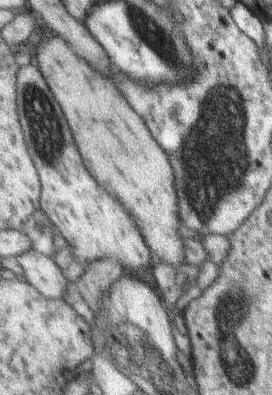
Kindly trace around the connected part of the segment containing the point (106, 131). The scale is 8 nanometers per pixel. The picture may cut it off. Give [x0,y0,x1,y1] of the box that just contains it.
[36,32,194,265]

